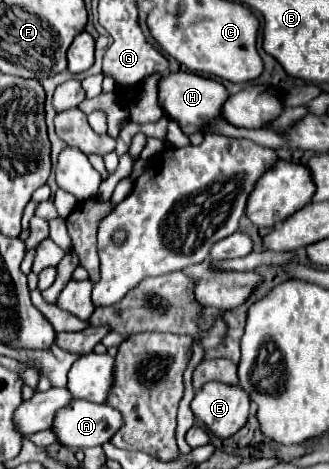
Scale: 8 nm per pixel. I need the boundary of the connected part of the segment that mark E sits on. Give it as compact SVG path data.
M206 383L206 387L194 395L190 409L216 437L228 439L246 425L250 399L246 399L240 387Z

